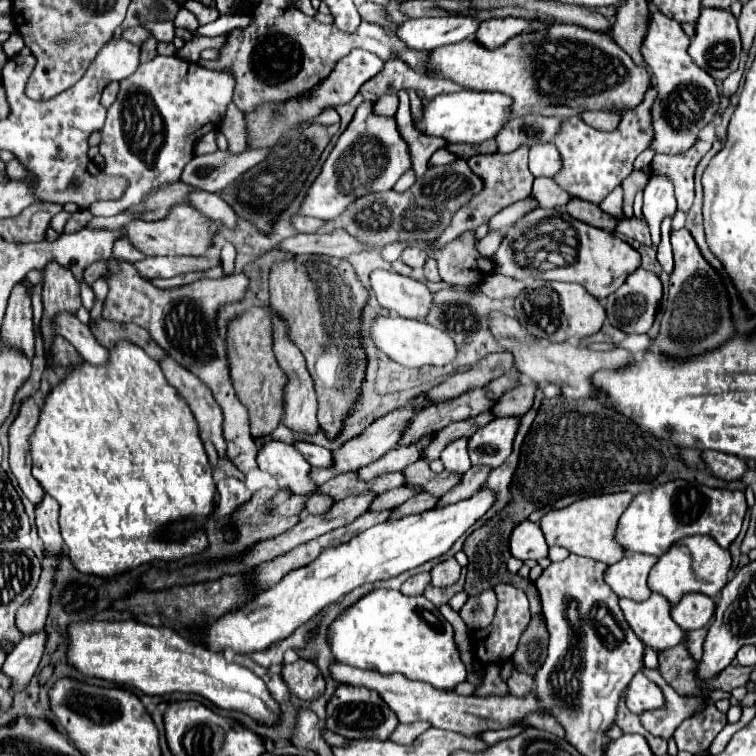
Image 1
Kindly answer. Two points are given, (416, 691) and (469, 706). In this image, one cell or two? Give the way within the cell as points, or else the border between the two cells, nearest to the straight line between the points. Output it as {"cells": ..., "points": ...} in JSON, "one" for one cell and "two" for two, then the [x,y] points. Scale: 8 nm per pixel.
{"cells":"one","points":[[444,699]]}

